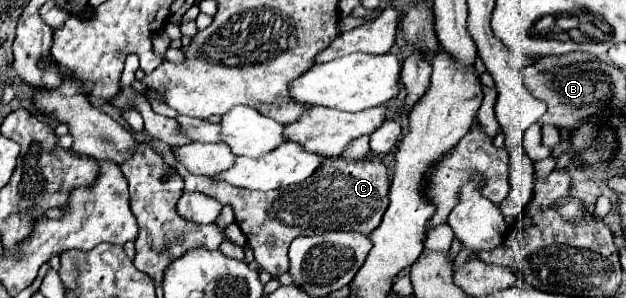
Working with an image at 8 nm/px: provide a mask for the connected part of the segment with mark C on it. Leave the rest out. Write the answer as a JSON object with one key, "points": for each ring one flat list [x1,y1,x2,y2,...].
{"points":[[326,157,324,165,300,185,288,185,276,191,248,191,226,183,214,183,210,177,192,175,184,165,176,165,184,179,184,191,198,191,214,197,234,209,234,217,246,235,256,263,272,277,288,271,288,245,298,235,320,235,326,231,358,231,370,235,382,221,388,207,388,171,380,159,344,161,344,157]]}

